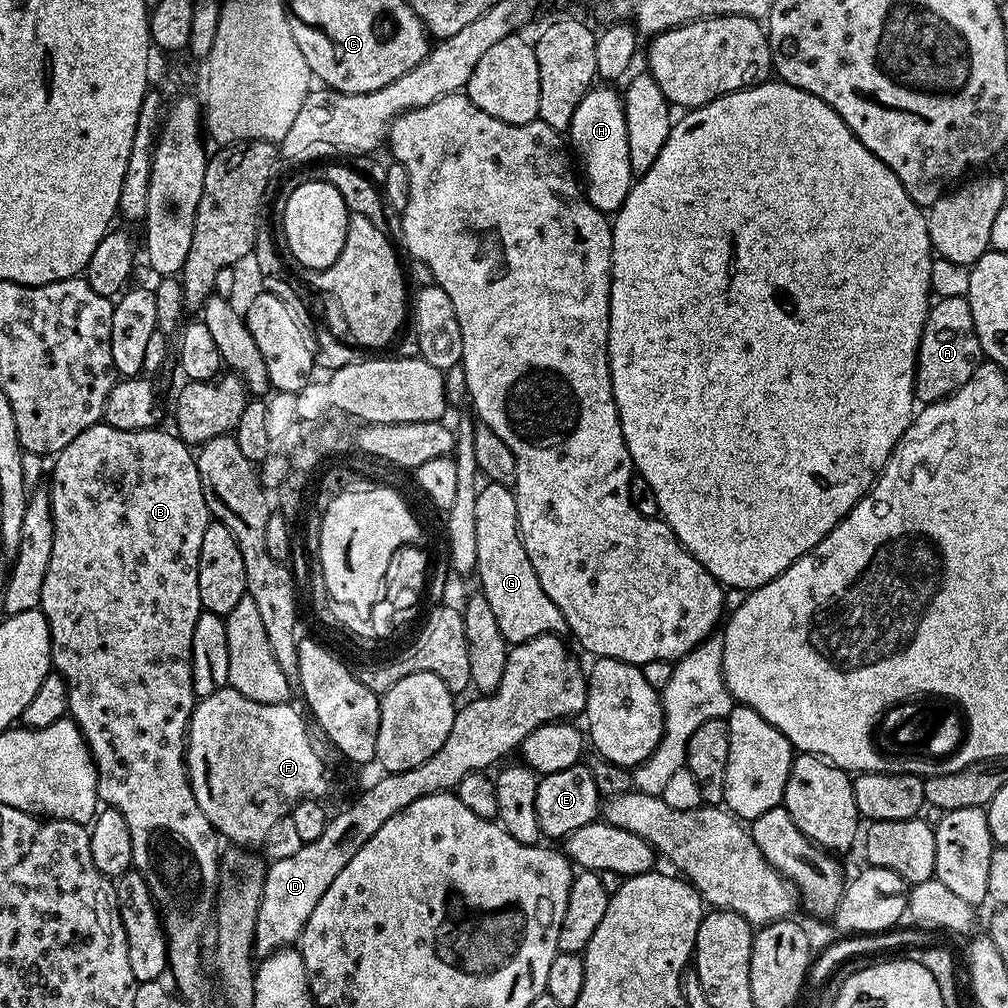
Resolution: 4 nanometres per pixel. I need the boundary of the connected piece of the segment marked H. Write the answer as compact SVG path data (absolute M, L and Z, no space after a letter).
M612 86L600 87L604 88L589 88L582 102L578 102L578 110L574 110L574 118L566 132L584 167L582 180L586 185L588 201L602 213L615 214L626 202L628 191L634 183L634 173L630 166L630 142L621 93L615 92Z

